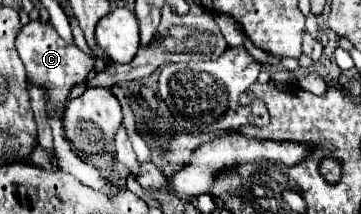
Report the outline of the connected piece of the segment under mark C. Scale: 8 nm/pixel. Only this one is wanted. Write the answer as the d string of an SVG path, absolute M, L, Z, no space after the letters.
M30 20L28 24L22 24L22 32L18 32L18 40L16 40L16 50L20 54L20 60L26 66L28 80L48 90L48 106L46 106L48 112L60 106L70 94L72 86L84 82L88 78L88 72L94 66L92 56L84 54L80 48L72 44L66 44L52 28L52 24L42 24L40 20Z

